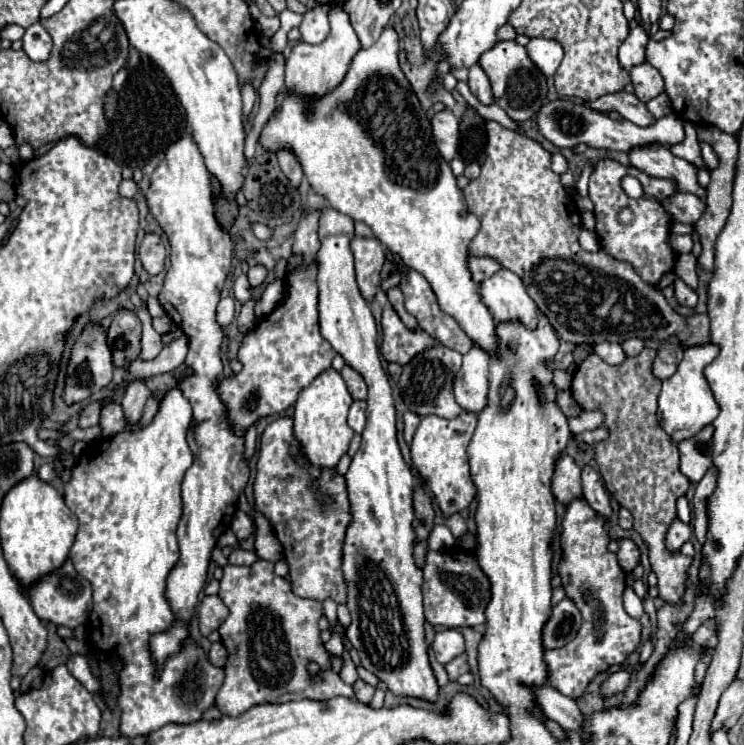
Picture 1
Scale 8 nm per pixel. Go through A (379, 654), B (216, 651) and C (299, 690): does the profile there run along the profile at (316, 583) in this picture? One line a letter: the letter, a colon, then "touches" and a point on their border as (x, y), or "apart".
A: touches (344, 538)
B: apart
C: touches (302, 596)

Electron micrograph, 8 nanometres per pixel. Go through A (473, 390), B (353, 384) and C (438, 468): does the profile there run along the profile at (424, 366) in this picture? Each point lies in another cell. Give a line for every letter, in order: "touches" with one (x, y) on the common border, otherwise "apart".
A: touches (452, 385)
B: apart
C: touches (442, 416)

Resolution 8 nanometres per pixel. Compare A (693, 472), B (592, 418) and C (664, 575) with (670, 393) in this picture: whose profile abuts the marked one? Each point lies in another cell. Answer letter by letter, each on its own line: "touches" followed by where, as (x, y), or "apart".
A: touches (694, 434)
B: apart
C: touches (659, 416)

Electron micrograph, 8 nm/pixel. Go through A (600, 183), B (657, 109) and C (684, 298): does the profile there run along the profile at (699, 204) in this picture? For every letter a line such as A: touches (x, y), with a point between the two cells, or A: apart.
A: touches (667, 209)
B: apart
C: apart

